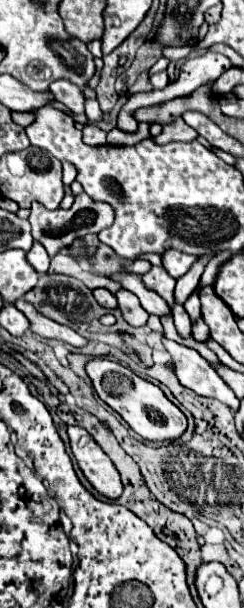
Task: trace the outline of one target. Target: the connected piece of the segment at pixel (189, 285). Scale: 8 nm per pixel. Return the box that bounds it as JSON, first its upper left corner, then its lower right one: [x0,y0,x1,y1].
[175,257,207,305]

